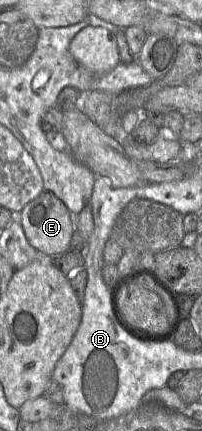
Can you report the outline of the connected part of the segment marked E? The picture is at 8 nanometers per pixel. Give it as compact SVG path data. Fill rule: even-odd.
M43 190L19 212L25 235L39 254L61 255L71 249L75 216L53 193Z

